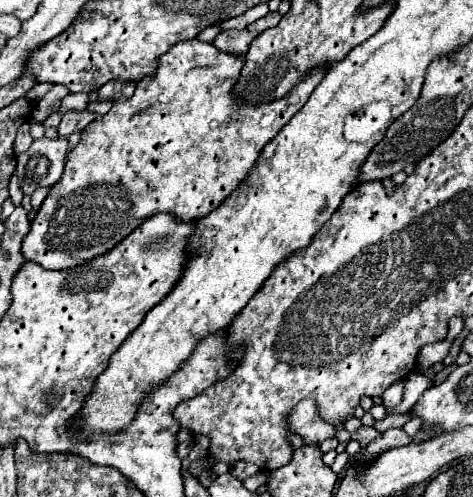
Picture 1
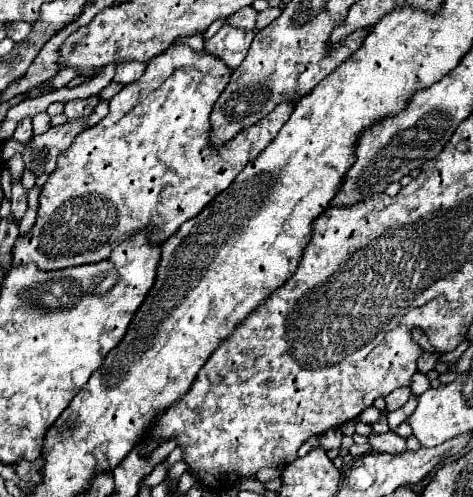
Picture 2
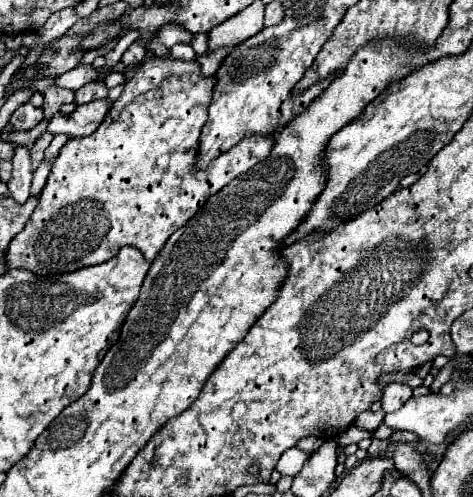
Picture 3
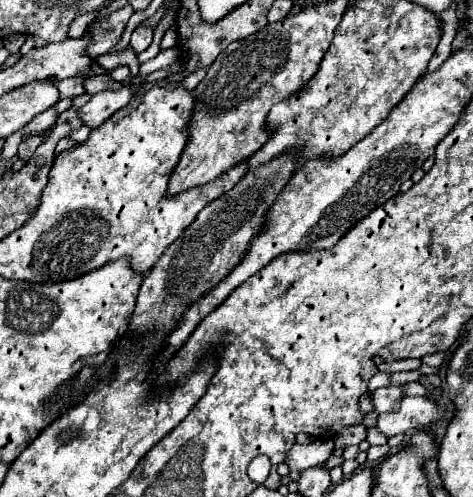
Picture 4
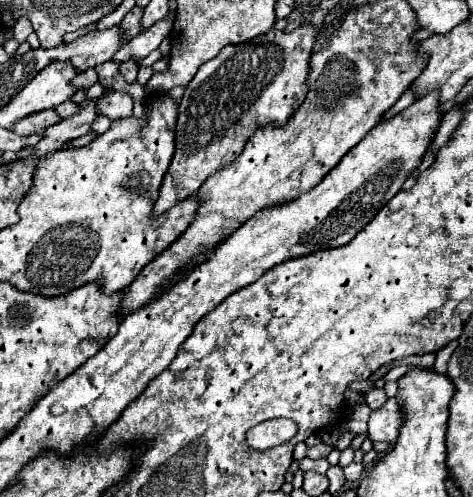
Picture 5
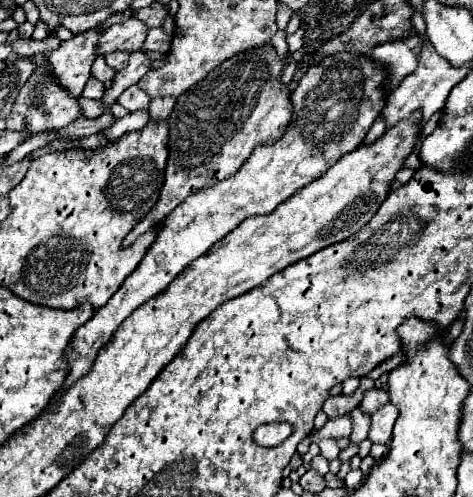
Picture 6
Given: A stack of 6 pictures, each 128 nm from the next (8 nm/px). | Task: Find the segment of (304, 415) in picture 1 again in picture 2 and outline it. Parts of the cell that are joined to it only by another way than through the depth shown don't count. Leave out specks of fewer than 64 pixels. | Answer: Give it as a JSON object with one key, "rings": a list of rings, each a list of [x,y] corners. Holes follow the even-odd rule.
{"rings":[[[332,428],[330,432],[324,432],[318,440],[320,440],[320,448],[324,448],[324,450],[330,450],[330,448],[340,448],[342,432],[340,432],[340,428]]]}

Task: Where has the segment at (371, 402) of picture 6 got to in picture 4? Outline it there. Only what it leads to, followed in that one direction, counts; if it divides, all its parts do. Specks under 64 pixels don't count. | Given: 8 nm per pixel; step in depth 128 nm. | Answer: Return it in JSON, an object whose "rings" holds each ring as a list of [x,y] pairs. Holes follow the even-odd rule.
{"rings":[[[386,386],[386,388],[378,388],[376,392],[372,392],[374,410],[378,414],[398,410],[402,398],[404,398],[404,388],[402,386]]]}

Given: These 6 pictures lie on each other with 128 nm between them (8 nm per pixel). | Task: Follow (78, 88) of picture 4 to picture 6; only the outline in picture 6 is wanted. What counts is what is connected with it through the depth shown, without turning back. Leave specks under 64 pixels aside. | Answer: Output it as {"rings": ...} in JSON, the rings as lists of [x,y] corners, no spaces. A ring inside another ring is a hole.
{"rings":[[[100,56],[100,60],[94,60],[92,64],[92,78],[100,80],[100,82],[106,82],[106,80],[112,80],[116,76],[116,72],[112,72],[108,68],[108,64],[104,62],[104,56]]]}

